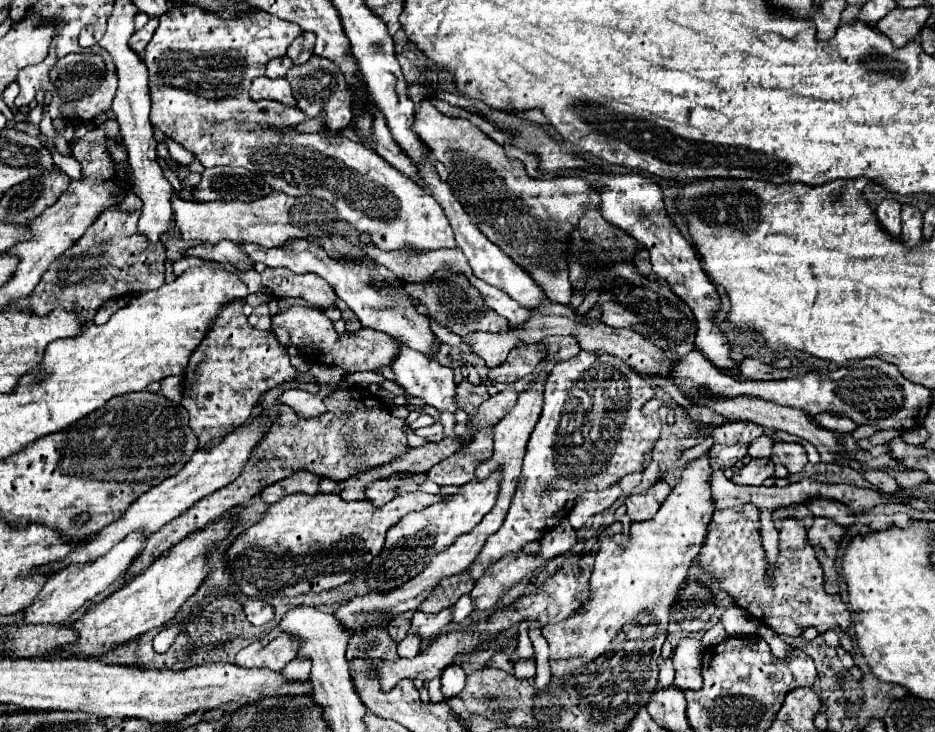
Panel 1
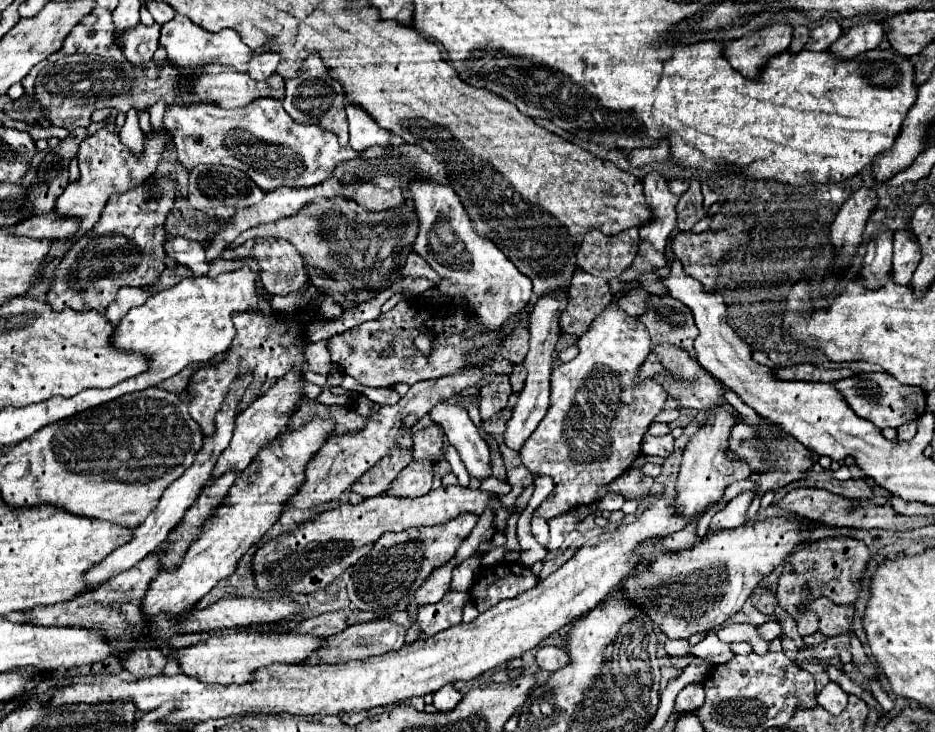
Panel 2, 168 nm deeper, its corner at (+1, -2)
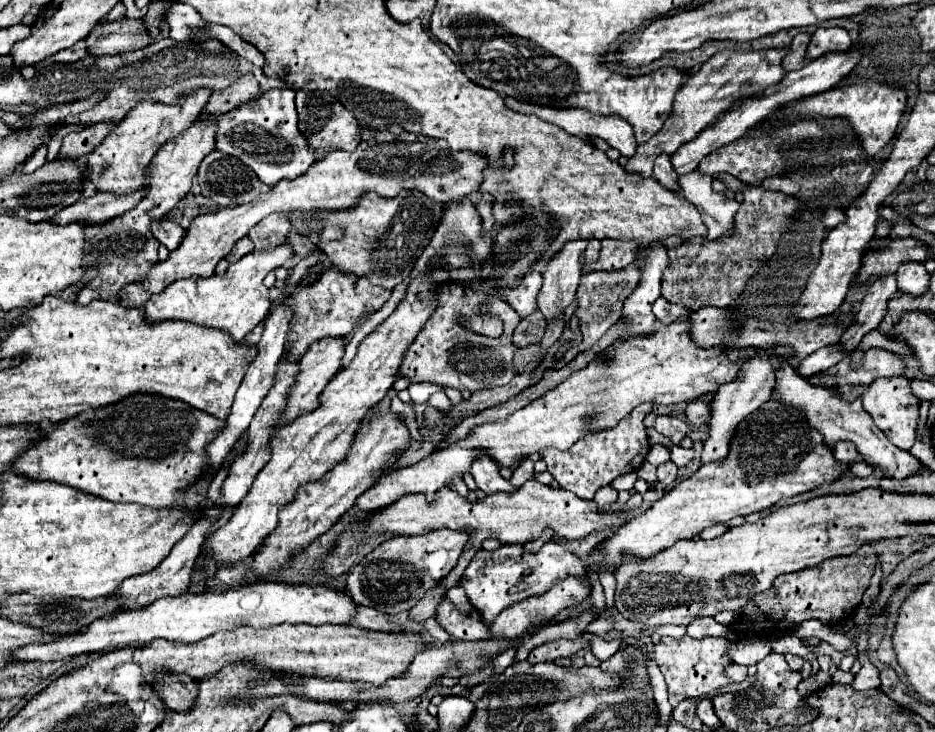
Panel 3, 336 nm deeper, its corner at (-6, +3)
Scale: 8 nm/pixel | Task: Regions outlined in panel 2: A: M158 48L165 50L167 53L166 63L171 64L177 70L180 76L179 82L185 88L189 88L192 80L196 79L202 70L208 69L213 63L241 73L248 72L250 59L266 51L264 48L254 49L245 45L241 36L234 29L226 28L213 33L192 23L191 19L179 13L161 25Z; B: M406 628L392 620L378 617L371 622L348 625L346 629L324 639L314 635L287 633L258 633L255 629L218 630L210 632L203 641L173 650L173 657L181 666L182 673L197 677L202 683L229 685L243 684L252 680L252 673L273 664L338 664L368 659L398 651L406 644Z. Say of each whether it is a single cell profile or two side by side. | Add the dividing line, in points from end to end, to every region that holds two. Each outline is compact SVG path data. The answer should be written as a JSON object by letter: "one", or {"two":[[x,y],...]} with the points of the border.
{"A":"one","B":{"two":[[324,640],[320,646],[315,648],[304,659],[304,663]]}}

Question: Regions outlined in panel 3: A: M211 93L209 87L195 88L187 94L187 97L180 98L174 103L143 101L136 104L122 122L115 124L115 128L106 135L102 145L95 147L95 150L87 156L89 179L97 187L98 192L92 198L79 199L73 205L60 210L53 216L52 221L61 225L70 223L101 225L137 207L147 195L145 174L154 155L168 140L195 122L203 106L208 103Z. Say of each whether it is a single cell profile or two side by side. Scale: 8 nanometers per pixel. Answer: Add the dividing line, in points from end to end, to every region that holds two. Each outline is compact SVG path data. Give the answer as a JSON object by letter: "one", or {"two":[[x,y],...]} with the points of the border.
{"A":{"two":[[145,186],[127,193],[98,191]]}}

